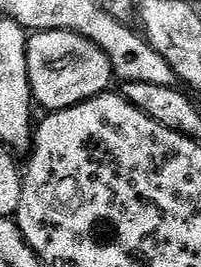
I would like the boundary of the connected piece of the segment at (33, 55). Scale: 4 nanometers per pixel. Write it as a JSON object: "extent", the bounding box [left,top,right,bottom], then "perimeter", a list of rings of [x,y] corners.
{"extent":[27,31,115,112],"perimeter":[[[34,31],[29,35],[27,77],[31,81],[34,104],[38,108],[45,107],[46,112],[62,111],[71,105],[79,105],[83,101],[93,99],[96,95],[106,94],[112,88],[109,86],[115,83],[113,66],[107,53],[103,53],[103,49],[99,49],[99,45],[95,45],[87,37],[70,31]]]}

